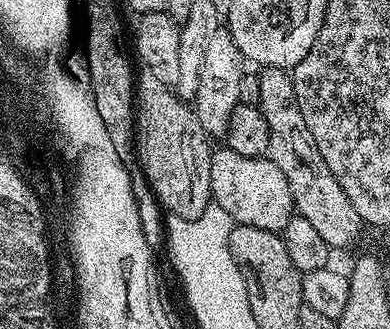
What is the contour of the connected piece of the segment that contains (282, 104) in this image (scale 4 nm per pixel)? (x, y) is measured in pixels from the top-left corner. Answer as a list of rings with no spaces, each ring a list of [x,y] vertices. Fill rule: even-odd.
[[[272,68],[262,69],[259,75],[259,105],[269,125],[267,157],[287,176],[296,213],[317,229],[329,247],[355,245],[363,231],[361,217],[355,212],[355,204],[347,200],[347,192],[339,188],[339,180],[335,180],[331,168],[327,168],[327,160],[319,156],[315,136],[311,136],[307,120],[303,120],[292,77],[286,71]]]

